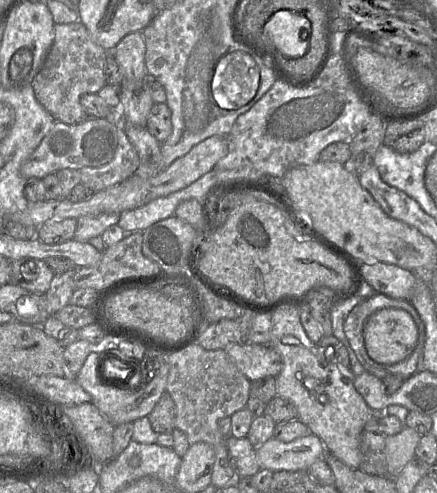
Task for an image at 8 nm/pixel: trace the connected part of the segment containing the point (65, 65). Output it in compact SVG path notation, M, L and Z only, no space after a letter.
M80 21L54 25L53 43L34 76L31 87L38 102L56 122L73 125L88 118L80 99L85 94L98 93L107 84L105 64L109 54L92 40L87 28Z

